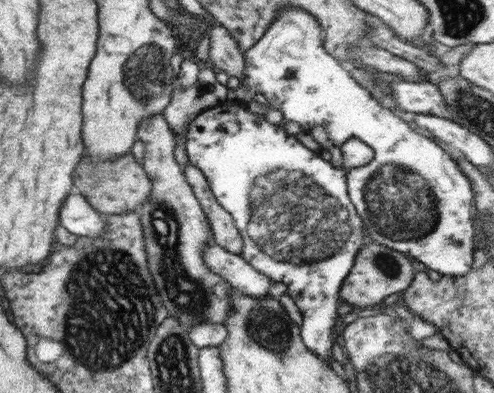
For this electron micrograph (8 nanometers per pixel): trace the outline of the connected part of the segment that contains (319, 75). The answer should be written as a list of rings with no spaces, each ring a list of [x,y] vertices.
[[[284,7],[277,10],[275,19],[270,23],[270,26],[266,29],[264,36],[254,46],[251,46],[247,51],[243,53],[245,60],[245,76],[246,79],[240,80],[240,84],[236,89],[229,89],[227,92],[227,98],[234,101],[245,101],[248,103],[255,94],[262,94],[266,100],[268,100],[271,108],[280,110],[283,114],[283,118],[287,121],[298,122],[298,124],[307,127],[322,126],[326,130],[326,136],[328,140],[334,144],[334,148],[341,148],[341,146],[352,138],[357,138],[362,142],[365,142],[368,146],[372,147],[374,151],[374,158],[364,164],[364,166],[354,167],[347,169],[347,191],[351,203],[357,210],[357,215],[361,218],[365,232],[374,242],[382,244],[382,246],[388,246],[388,248],[394,248],[398,252],[409,253],[410,256],[416,258],[419,262],[426,265],[428,269],[431,269],[442,276],[454,276],[460,277],[464,274],[468,274],[472,268],[472,264],[475,261],[475,230],[472,225],[472,195],[473,186],[471,180],[462,172],[459,164],[454,160],[451,152],[448,152],[445,148],[441,147],[435,139],[426,137],[418,130],[415,130],[407,120],[400,116],[400,114],[394,112],[392,108],[386,106],[378,97],[367,89],[364,89],[360,82],[354,79],[348,71],[346,71],[340,62],[333,55],[328,54],[325,49],[323,40],[323,30],[318,22],[318,19],[309,12],[306,12],[303,8],[298,7]]]

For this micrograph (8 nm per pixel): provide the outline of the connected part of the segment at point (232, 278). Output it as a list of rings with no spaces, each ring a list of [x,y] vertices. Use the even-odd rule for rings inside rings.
[[[212,243],[204,248],[206,267],[220,275],[234,291],[247,294],[250,298],[270,296],[268,288],[274,283],[270,277],[255,270],[240,255],[226,252],[222,246]]]

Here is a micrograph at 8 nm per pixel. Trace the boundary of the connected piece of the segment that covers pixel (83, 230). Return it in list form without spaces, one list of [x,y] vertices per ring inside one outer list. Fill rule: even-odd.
[[[77,191],[66,196],[58,216],[60,226],[64,226],[70,234],[90,238],[98,238],[100,234],[104,234],[104,215],[92,208],[85,196]]]

